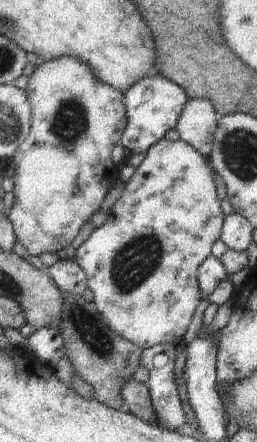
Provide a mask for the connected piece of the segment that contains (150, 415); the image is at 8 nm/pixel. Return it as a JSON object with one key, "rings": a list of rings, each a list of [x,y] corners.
{"rings":[[[129,379],[123,387],[125,410],[132,412],[141,420],[151,424],[158,424],[158,418],[151,400],[150,388],[146,383]]]}

